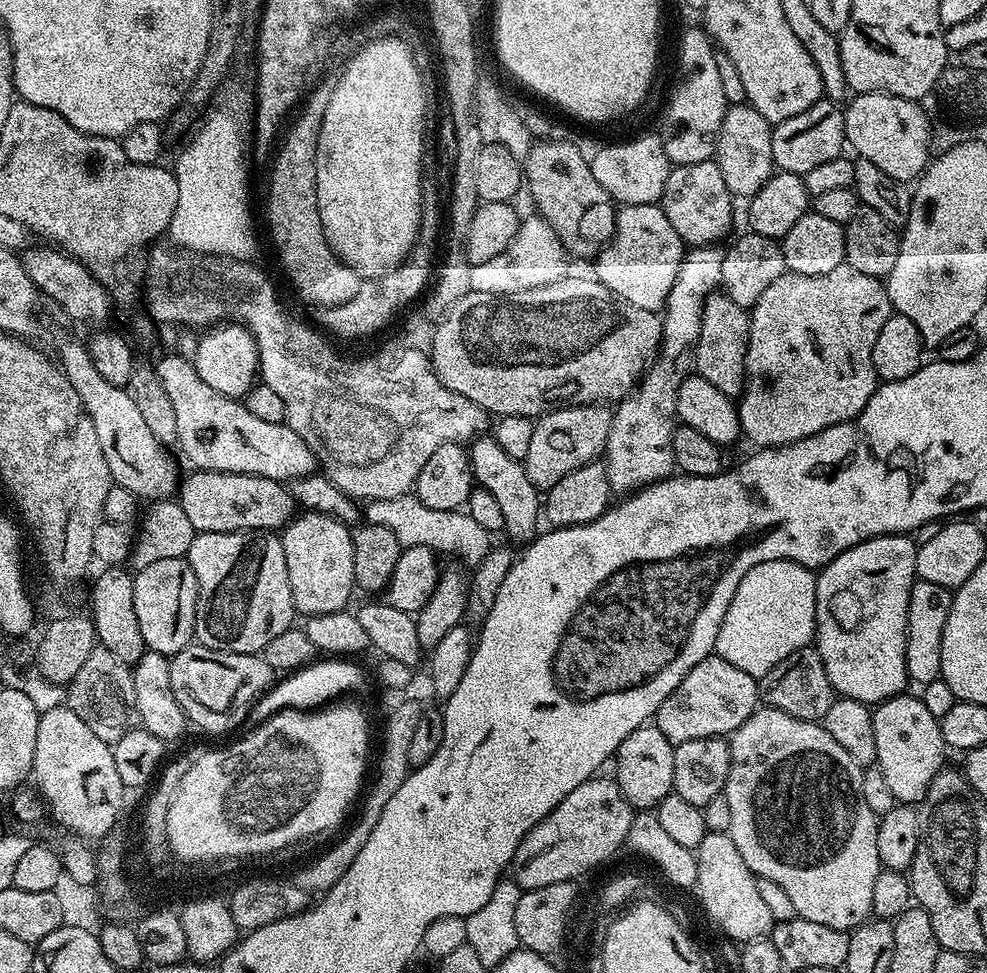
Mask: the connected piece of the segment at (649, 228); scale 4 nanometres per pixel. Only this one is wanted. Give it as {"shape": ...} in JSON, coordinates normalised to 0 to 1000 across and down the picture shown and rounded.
{"shape":[[[633,210],[625,217],[624,235],[619,247],[609,256],[608,262],[603,264],[603,287],[614,294],[622,303],[628,304],[642,314],[650,314],[650,319],[668,322],[679,302],[679,294],[683,294],[683,286],[687,286],[689,270],[693,268],[695,252],[687,245],[687,236],[679,232],[679,224],[675,224],[673,215],[668,210]]]}

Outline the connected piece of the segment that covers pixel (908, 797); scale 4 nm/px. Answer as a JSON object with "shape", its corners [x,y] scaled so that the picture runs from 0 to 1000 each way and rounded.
{"shape":[[[913,713],[895,719],[882,729],[886,746],[886,767],[888,785],[898,799],[898,805],[913,826],[931,827],[936,821],[946,800],[957,788],[956,773],[958,766],[954,758],[951,739],[938,730],[931,714]]]}

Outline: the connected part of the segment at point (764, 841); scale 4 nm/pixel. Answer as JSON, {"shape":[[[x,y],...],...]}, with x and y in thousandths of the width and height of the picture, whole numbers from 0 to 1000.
{"shape":[[[770,726],[766,731],[748,746],[746,752],[741,753],[738,761],[740,771],[740,791],[734,805],[733,818],[740,828],[740,853],[738,858],[742,860],[744,869],[748,869],[748,878],[752,878],[752,886],[760,890],[760,894],[765,900],[780,902],[780,906],[785,906],[792,911],[792,916],[800,922],[800,928],[804,930],[807,942],[817,948],[829,948],[833,952],[841,952],[845,956],[862,958],[869,953],[874,946],[883,941],[883,919],[886,916],[886,902],[890,902],[893,894],[893,886],[890,882],[890,853],[888,848],[890,840],[877,828],[877,820],[873,817],[873,795],[875,789],[841,754],[836,750],[834,743],[825,741],[814,741],[812,738],[802,737],[792,730]]]}

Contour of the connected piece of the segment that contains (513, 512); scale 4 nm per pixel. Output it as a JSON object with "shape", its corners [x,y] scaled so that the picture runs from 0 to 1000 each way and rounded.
{"shape":[[[494,446],[477,453],[476,468],[479,494],[505,515],[505,520],[509,523],[513,551],[524,555],[527,561],[542,555],[545,550],[543,538],[548,538],[549,534],[549,510],[541,495],[537,495],[530,476],[517,471],[517,467],[513,467],[513,462],[509,462],[503,451]]]}

